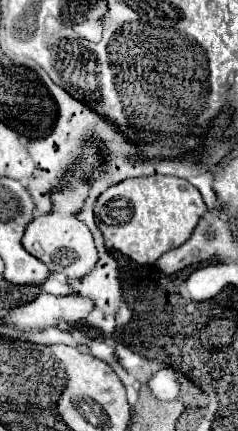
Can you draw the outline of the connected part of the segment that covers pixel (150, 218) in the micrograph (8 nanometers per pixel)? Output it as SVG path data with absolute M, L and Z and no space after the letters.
M161 174L149 178L127 178L125 182L105 190L95 204L97 226L109 246L137 264L153 264L169 248L181 246L189 240L205 212L207 204L193 184L183 178Z

